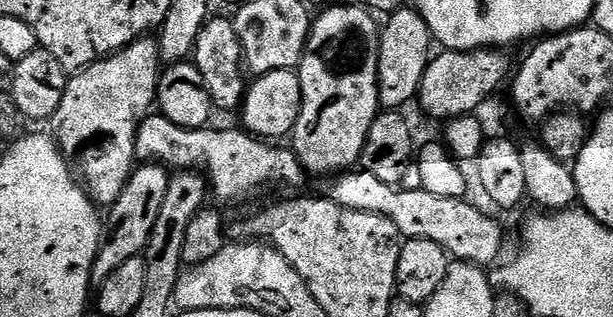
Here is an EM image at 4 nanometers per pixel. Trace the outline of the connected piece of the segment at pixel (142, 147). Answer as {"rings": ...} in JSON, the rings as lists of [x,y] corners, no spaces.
{"rings":[[[148,114],[139,124],[135,143],[136,161],[162,164],[171,170],[202,170],[219,200],[243,200],[266,184],[299,184],[305,179],[301,162],[290,147],[274,148],[274,143],[252,136],[242,127],[182,128],[162,114]]]}

